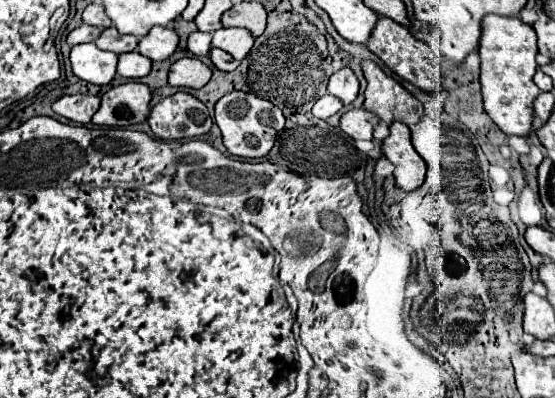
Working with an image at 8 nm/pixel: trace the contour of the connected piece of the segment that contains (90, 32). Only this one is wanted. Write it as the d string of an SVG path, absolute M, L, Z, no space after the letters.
M79 25L77 29L73 29L69 35L67 35L67 43L73 47L77 43L89 43L89 41L95 41L99 37L103 29L99 27L91 27L91 25Z

